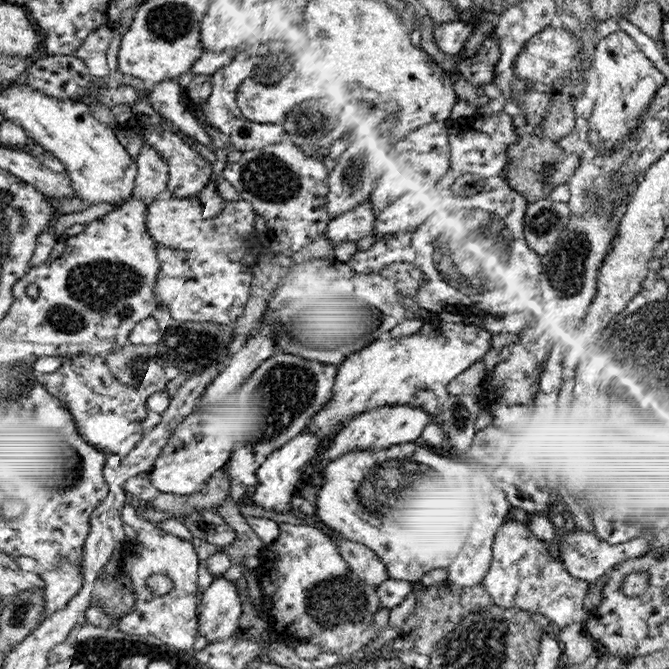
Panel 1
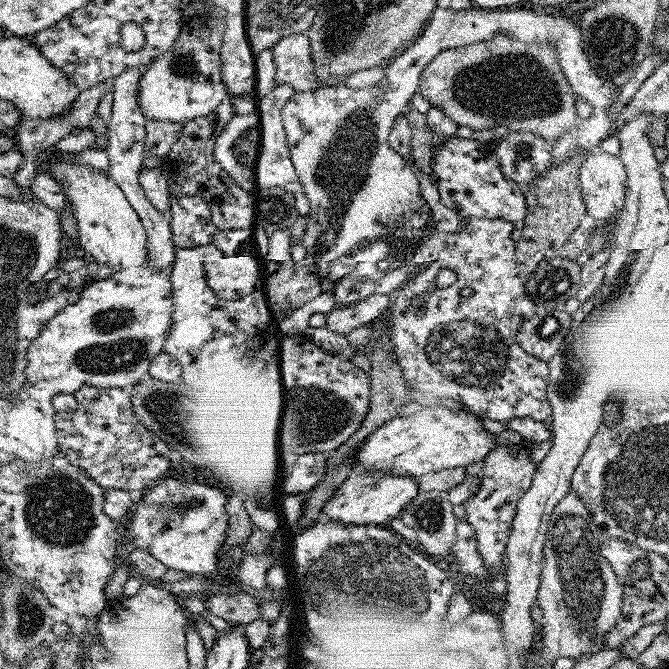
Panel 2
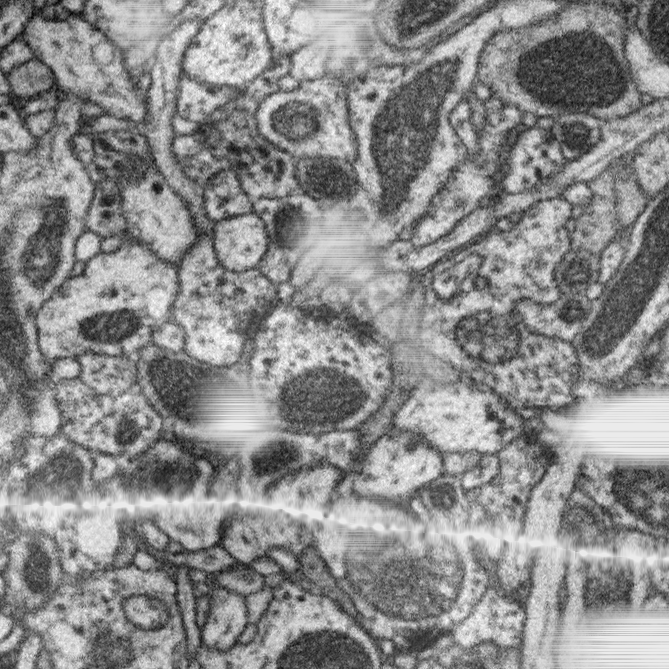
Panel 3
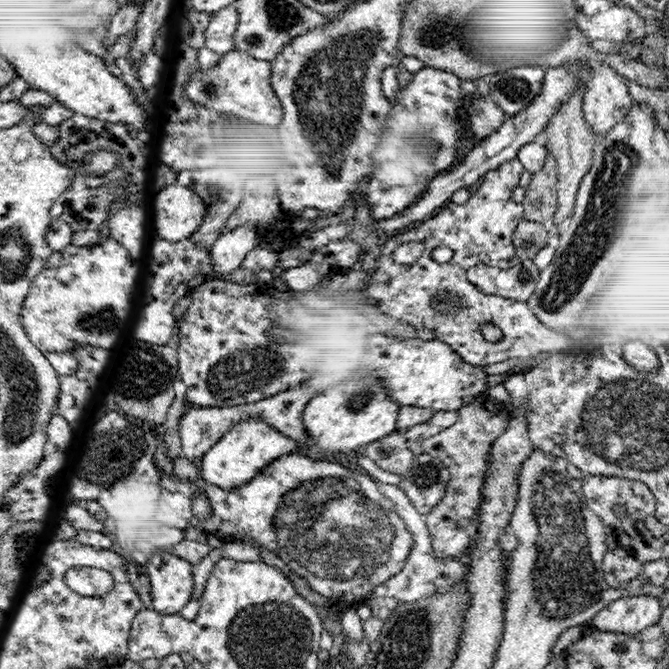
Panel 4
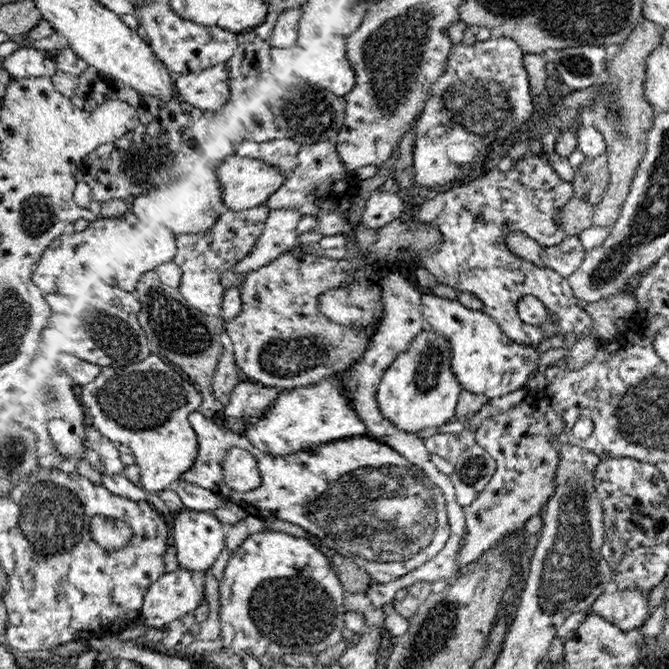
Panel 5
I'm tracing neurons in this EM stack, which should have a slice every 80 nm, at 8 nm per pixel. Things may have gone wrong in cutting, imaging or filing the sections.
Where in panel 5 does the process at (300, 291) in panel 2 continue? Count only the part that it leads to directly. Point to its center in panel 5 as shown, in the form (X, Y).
(281, 152)

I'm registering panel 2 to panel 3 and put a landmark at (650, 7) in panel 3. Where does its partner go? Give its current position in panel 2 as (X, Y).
(590, 18)

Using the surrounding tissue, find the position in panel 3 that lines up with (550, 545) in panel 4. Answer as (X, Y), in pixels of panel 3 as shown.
(597, 589)

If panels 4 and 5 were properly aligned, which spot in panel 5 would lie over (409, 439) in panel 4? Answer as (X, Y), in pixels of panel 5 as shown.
(463, 433)

